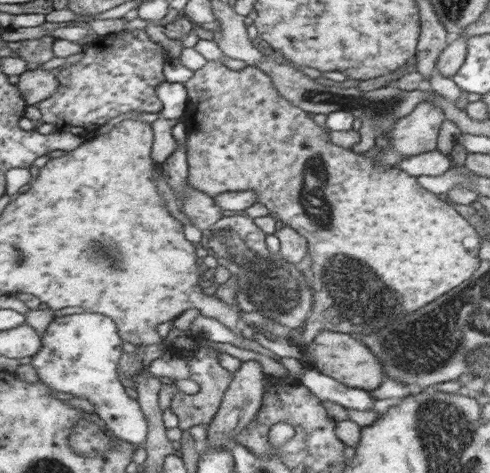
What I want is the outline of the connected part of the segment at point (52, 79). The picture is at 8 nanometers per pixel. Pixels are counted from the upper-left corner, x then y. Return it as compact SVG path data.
M38 68L21 73L17 85L30 105L38 105L58 91L60 82L51 71Z

